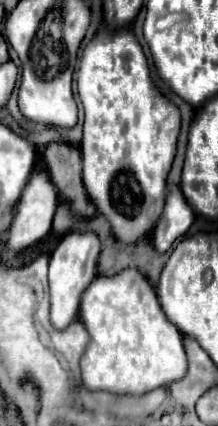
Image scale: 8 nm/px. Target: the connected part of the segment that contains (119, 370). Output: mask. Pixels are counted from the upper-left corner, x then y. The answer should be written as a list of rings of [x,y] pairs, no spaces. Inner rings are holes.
[[[136,267],[122,269],[112,277],[98,275],[82,295],[80,321],[90,333],[88,349],[80,361],[82,381],[90,391],[142,395],[156,387],[178,381],[186,375],[186,353],[182,347],[182,333],[176,329],[176,325],[168,321],[152,285]]]

